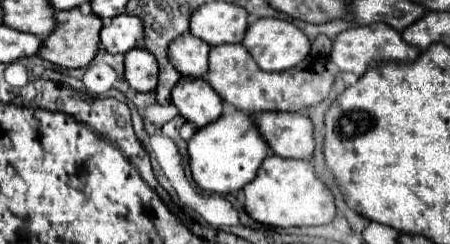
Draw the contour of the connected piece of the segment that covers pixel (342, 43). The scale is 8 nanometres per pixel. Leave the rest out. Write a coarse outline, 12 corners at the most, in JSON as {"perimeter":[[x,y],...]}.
{"perimeter":[[386,23],[350,27],[330,59],[360,77],[374,61],[408,63],[420,49]]}

